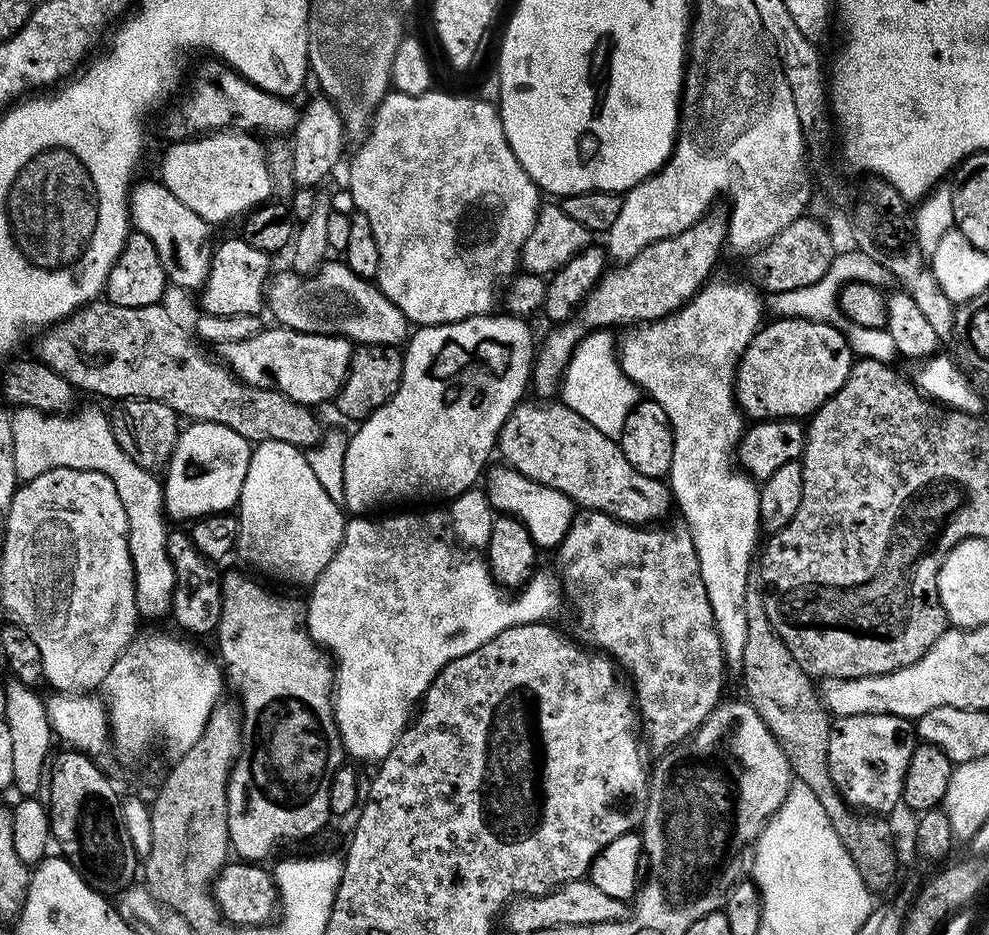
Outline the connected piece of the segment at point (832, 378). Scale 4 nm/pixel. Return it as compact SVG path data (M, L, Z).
M800 319L765 323L736 365L736 407L753 421L811 417L846 382L854 355L839 327Z

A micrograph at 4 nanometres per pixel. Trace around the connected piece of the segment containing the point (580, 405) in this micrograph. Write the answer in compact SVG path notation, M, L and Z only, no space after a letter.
M608 330L588 333L574 350L568 369L564 371L562 385L563 403L570 410L582 414L582 418L586 418L590 426L605 430L619 430L626 426L626 418L638 403L638 389L620 369L618 348L612 335Z

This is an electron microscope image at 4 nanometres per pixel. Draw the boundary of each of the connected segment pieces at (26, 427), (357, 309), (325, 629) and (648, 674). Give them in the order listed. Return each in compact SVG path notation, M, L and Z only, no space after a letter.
M17 407L11 413L16 475L21 481L27 482L38 478L38 474L49 472L55 468L77 468L83 472L101 472L104 476L111 478L112 485L116 487L116 493L124 507L124 517L128 520L126 535L136 579L136 605L145 621L147 619L160 620L163 616L167 617L172 611L172 595L176 585L174 566L170 566L170 554L166 554L166 538L170 528L169 525L164 525L166 513L161 481L147 468L138 466L138 462L134 462L130 458L130 454L126 454L126 450L122 450L122 446L118 446L118 442L114 438L112 421L105 409L103 412L100 408L78 408L71 414L56 414L51 418L38 411L37 408Z
M329 259L311 274L287 270L271 277L266 288L266 308L276 315L275 323L299 332L344 336L357 345L403 345L410 335L406 314L371 279L354 274L347 264L336 260Z
M400 512L397 516L384 516L381 520L371 520L370 517L371 515L368 514L360 514L345 523L340 545L330 558L326 570L322 570L322 574L318 577L315 584L311 585L309 592L312 593L309 594L308 600L306 599L306 623L308 625L308 635L311 636L312 641L327 650L334 661L336 729L340 732L340 743L344 745L345 753L349 757L357 756L360 760L379 762L390 754L390 750L396 745L396 740L399 738L400 733L404 731L409 723L418 701L428 691L436 675L450 661L454 658L462 658L466 654L478 650L478 646L490 642L495 636L502 634L508 628L551 621L553 619L551 616L560 608L561 581L559 579L556 581L548 572L536 570L533 571L532 577L528 579L528 583L523 588L519 589L515 594L509 595L492 577L492 572L488 569L488 561L483 555L477 554L472 550L465 550L449 539L446 535L445 513L443 516L440 512Z
M580 510L572 517L572 524L568 527L568 533L564 536L564 541L558 545L560 560L565 564L564 576L568 580L592 580L588 588L580 592L581 600L576 608L580 611L580 636L589 649L599 650L603 655L611 658L621 669L628 671L628 676L632 679L631 687L634 689L634 703L638 709L638 720L642 725L642 736L659 750L667 750L673 746L683 745L684 741L695 732L696 727L715 710L716 705L721 703L722 695L720 691L724 688L724 672L726 673L726 661L720 635L714 622L714 614L710 610L710 598L706 594L706 586L702 582L700 573L700 559L696 553L696 547L692 541L692 533L687 527L680 528L660 528L664 526L637 526L627 524L621 520L615 520L610 514L605 512L590 512Z

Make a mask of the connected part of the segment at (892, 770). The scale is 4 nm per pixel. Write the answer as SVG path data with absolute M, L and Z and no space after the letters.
M850 714L849 716L841 716L831 721L832 729L828 735L828 777L834 782L837 792L844 798L844 803L856 810L863 810L868 814L889 814L901 803L904 795L904 779L906 778L906 770L910 766L910 758L912 751L916 749L918 737L914 731L914 724L909 717L895 716L894 714Z

